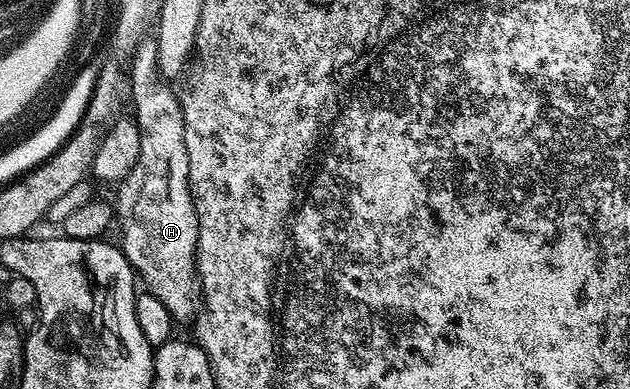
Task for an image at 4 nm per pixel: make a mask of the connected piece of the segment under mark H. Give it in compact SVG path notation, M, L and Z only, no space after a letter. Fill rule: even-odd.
M144 46L140 58L131 55L130 106L136 109L134 121L141 134L141 148L137 163L119 183L120 195L114 201L114 210L124 219L120 222L119 245L126 260L132 265L135 277L145 282L147 293L158 296L162 304L172 313L173 319L191 319L198 310L198 275L196 272L196 241L198 240L198 220L192 204L192 190L188 187L188 161L186 160L186 132L182 120L182 108L175 89L158 81L156 68L156 46Z

